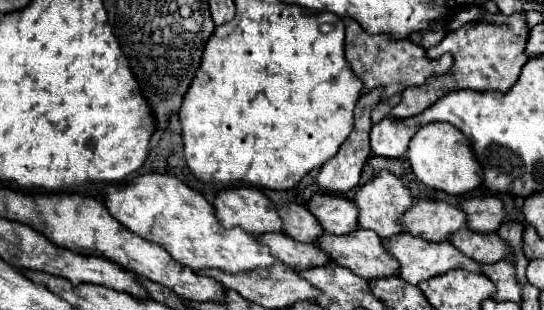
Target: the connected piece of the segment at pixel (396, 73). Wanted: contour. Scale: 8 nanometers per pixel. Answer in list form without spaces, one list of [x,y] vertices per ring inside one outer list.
[[[345,20],[347,38],[345,38],[345,58],[351,64],[353,72],[363,82],[363,92],[369,92],[373,88],[389,88],[405,90],[409,86],[419,86],[427,78],[443,74],[451,68],[453,60],[451,54],[443,54],[437,60],[429,60],[425,56],[425,50],[409,40],[391,40],[387,34],[367,34],[355,20]]]

